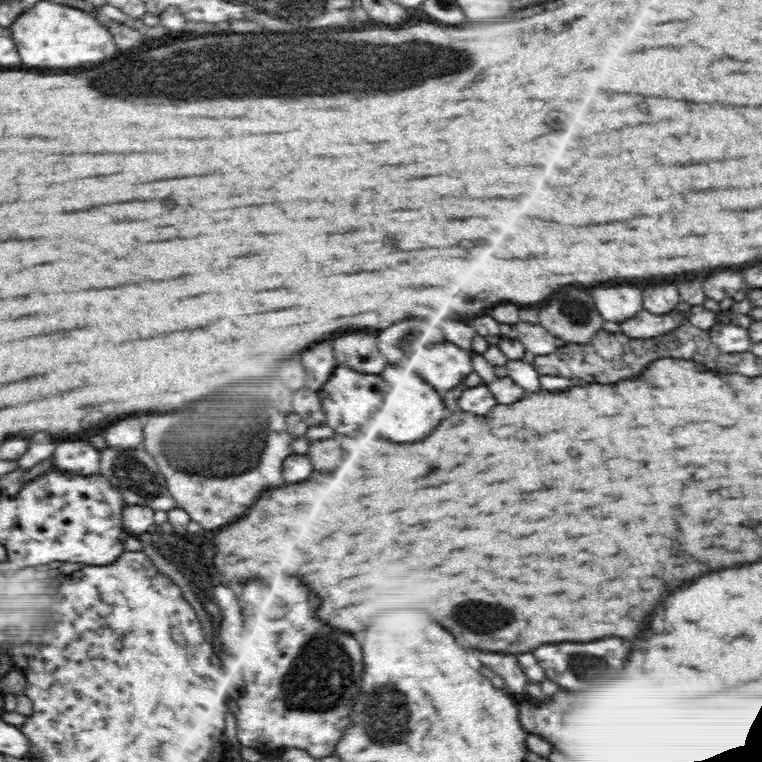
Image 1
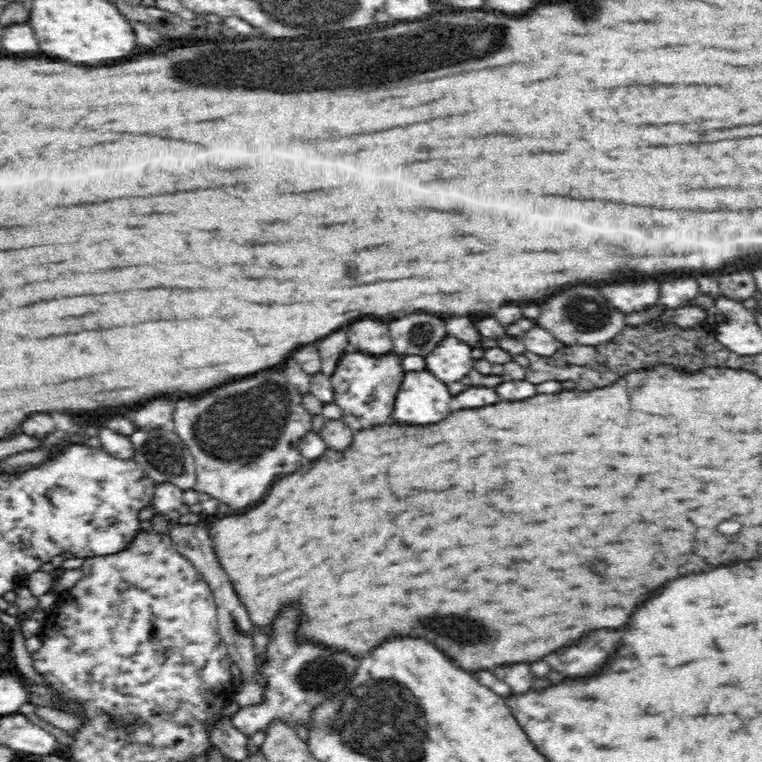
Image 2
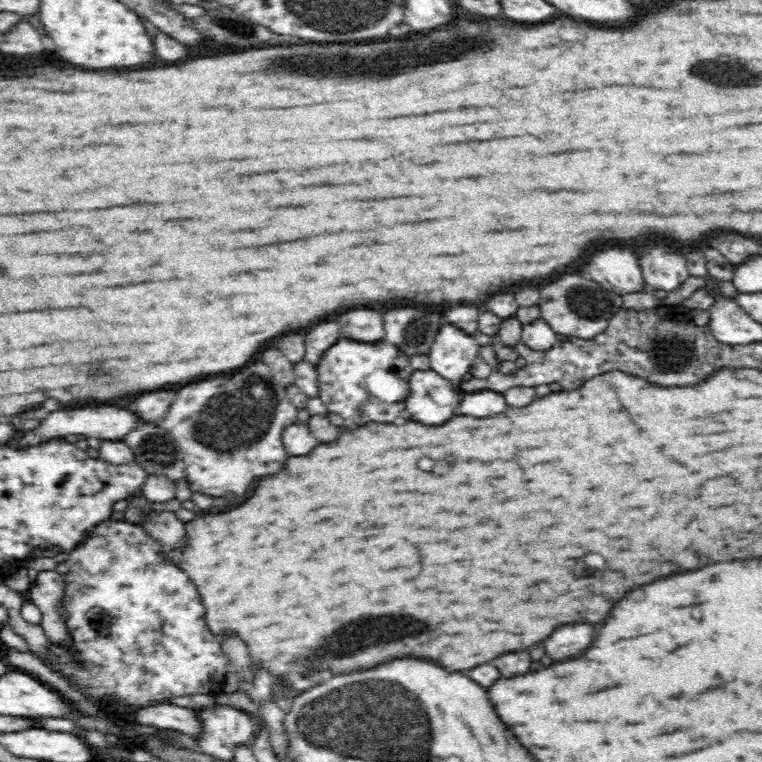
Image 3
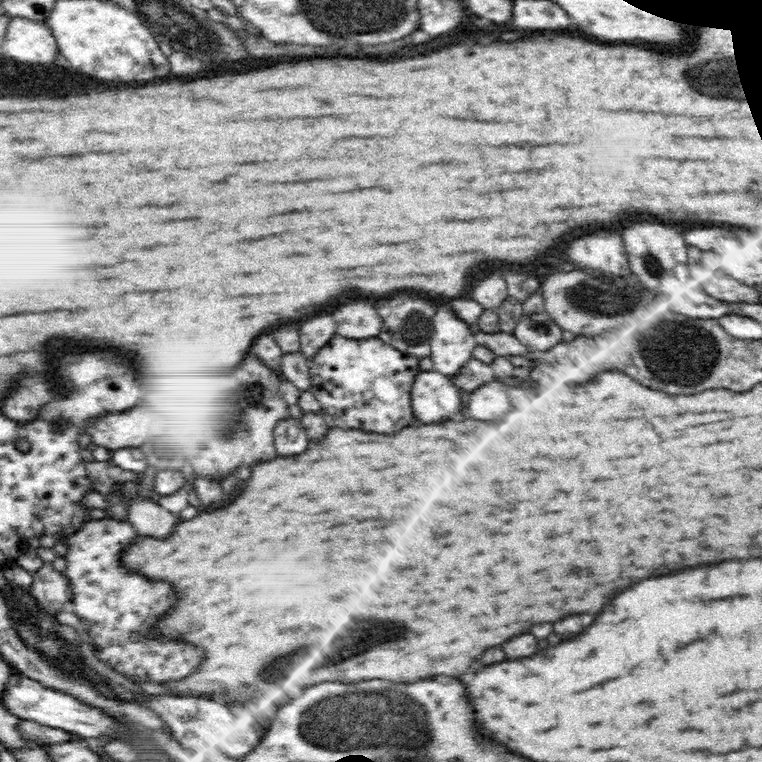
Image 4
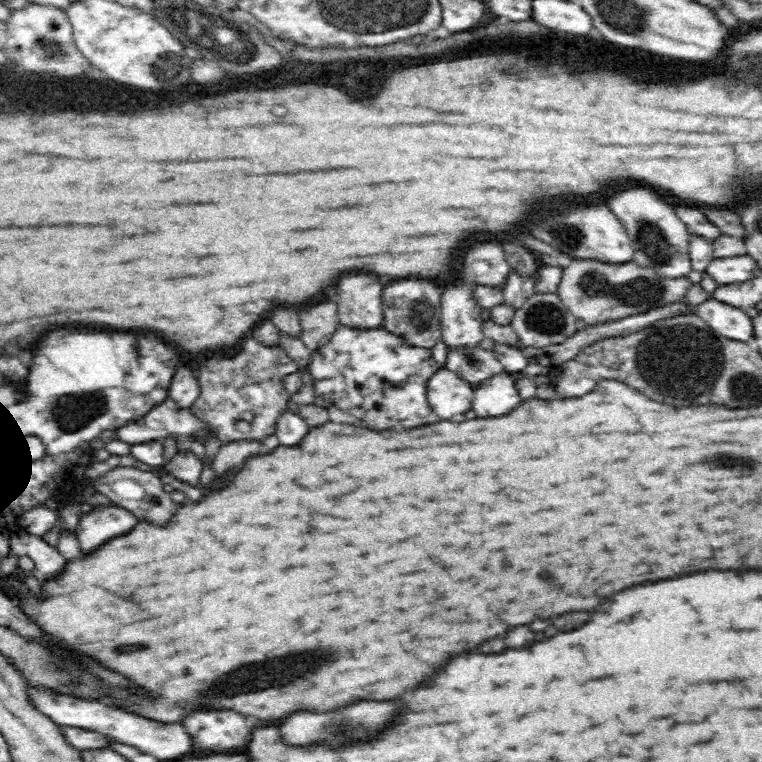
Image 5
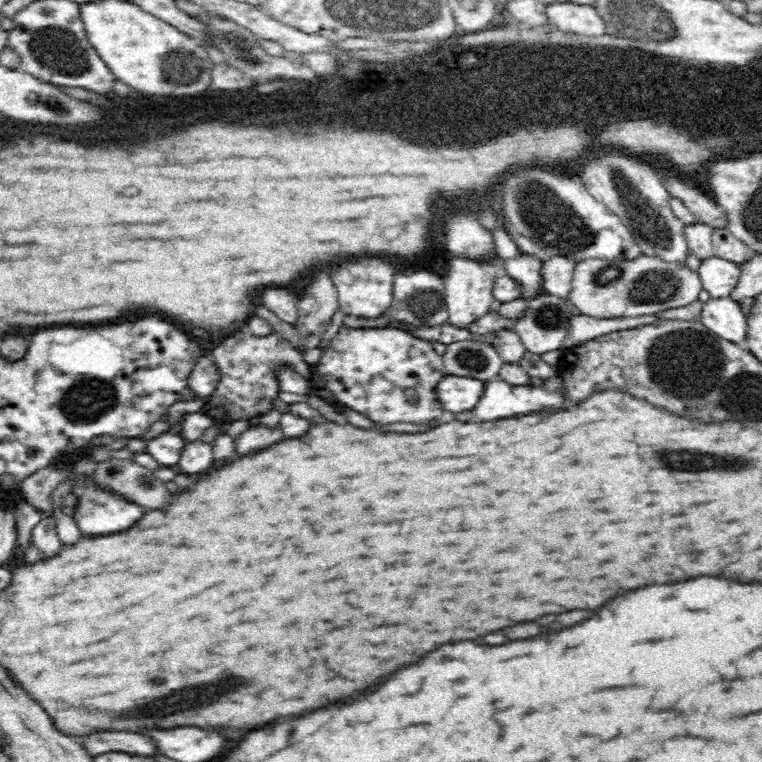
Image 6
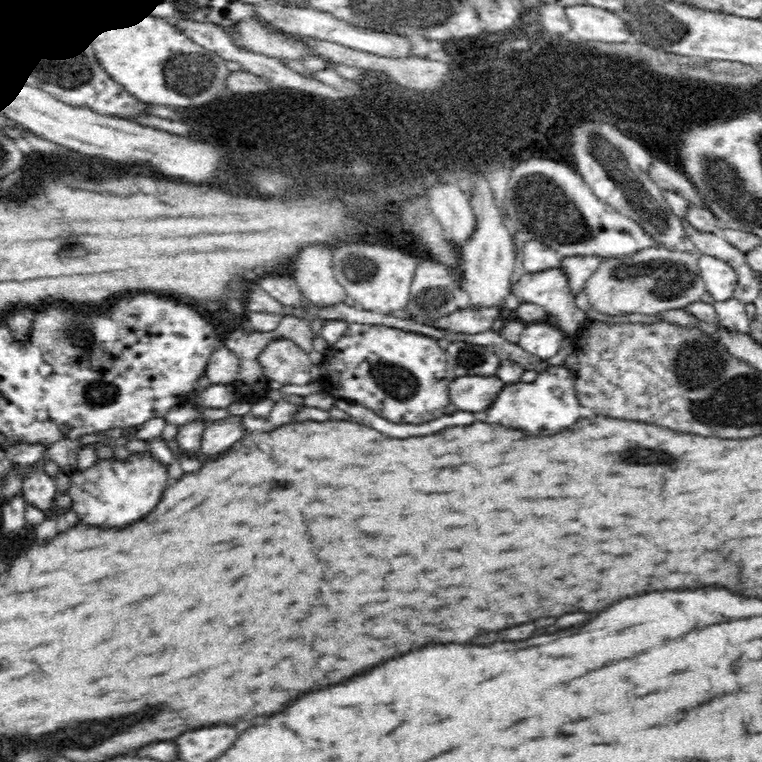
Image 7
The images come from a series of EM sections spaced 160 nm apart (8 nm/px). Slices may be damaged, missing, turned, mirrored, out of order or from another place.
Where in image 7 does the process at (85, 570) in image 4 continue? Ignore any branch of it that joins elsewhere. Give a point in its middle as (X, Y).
(112, 494)

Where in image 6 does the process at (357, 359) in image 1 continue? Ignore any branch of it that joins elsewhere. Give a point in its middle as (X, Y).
(364, 289)

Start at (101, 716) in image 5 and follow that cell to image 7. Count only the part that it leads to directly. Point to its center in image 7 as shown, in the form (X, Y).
(200, 748)

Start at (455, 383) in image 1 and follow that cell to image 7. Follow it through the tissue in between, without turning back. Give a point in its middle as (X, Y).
(487, 259)

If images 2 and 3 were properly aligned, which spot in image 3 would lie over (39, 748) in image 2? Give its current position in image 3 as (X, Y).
(30, 748)

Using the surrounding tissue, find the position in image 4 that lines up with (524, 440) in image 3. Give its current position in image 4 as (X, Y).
(528, 436)

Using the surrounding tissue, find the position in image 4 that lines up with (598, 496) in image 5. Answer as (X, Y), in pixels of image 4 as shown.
(602, 492)

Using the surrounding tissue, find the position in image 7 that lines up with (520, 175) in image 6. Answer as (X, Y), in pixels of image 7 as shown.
(528, 178)

